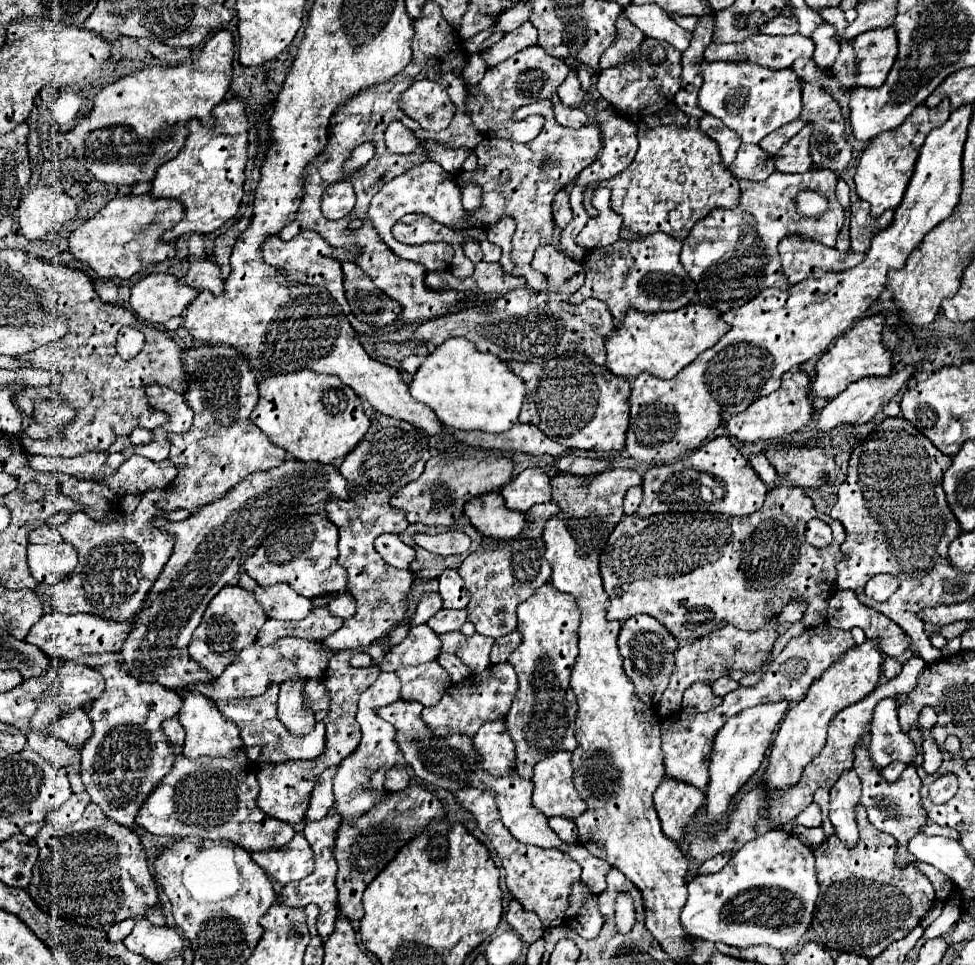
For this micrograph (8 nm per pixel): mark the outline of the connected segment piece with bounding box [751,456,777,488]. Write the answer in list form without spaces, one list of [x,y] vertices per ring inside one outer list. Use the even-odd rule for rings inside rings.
[[[755,456],[753,460],[751,460],[751,466],[753,466],[753,470],[759,474],[759,478],[763,478],[763,484],[767,486],[767,488],[773,488],[777,482],[771,482],[773,478],[775,478],[775,470],[771,468],[771,464],[767,462],[767,458],[765,456]]]

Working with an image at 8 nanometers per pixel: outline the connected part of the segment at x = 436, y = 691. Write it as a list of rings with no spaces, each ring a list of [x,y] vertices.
[[[437,660],[421,666],[401,668],[397,670],[397,676],[403,684],[401,698],[421,702],[423,706],[435,706],[451,686],[449,672],[443,666],[439,666]]]

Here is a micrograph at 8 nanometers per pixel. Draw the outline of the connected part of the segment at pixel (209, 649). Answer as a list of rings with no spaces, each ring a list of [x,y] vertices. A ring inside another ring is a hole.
[[[225,586],[219,590],[219,594],[209,602],[201,624],[195,628],[191,644],[189,644],[189,656],[211,676],[219,676],[225,666],[243,650],[245,646],[255,642],[255,636],[259,628],[265,624],[267,616],[263,608],[251,598],[251,592],[241,586]]]

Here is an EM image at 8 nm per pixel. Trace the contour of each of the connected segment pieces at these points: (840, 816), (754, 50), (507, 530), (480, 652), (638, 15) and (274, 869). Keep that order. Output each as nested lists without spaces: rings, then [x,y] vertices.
[[[847,770],[831,788],[831,810],[829,820],[835,826],[835,834],[843,840],[845,846],[855,846],[857,842],[857,824],[853,808],[859,802],[861,786],[853,770]]]
[[[755,34],[745,42],[719,43],[711,42],[705,50],[707,60],[745,60],[755,62],[767,68],[787,68],[797,58],[811,58],[815,42],[807,36],[771,36]]]
[[[495,492],[469,502],[465,514],[481,534],[491,536],[493,540],[515,540],[529,526],[525,514],[509,510],[503,504],[503,496]]]
[[[447,632],[441,636],[441,642],[443,642],[443,652],[457,654],[473,674],[479,674],[487,666],[491,666],[489,652],[493,646],[493,638],[481,634],[465,636],[461,632]]]
[[[629,4],[625,8],[625,14],[647,38],[665,40],[681,52],[685,52],[689,48],[689,42],[691,42],[693,34],[683,30],[661,6],[655,6],[655,4],[651,4],[651,6],[649,4],[643,4],[643,6]]]
[[[295,834],[287,846],[251,852],[251,858],[279,884],[301,880],[315,868],[313,850],[303,834]]]

